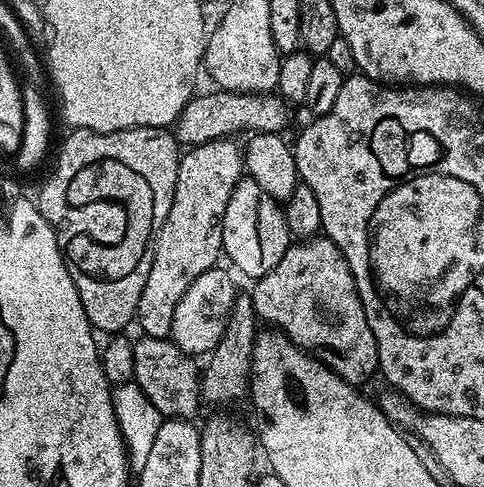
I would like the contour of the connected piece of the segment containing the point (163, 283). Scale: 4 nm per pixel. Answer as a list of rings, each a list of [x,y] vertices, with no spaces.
[[[222,139],[219,141],[208,141],[202,145],[192,146],[188,151],[180,154],[177,162],[177,182],[175,183],[175,195],[171,203],[171,211],[167,211],[167,219],[161,224],[161,229],[156,235],[153,242],[153,262],[151,263],[151,271],[147,275],[147,283],[143,283],[143,295],[139,295],[139,307],[135,318],[136,328],[141,328],[140,331],[147,337],[168,338],[173,331],[173,320],[175,319],[175,307],[179,307],[179,299],[183,299],[183,291],[187,291],[187,287],[191,287],[191,283],[195,283],[195,279],[199,279],[199,275],[203,275],[203,271],[214,268],[218,264],[217,256],[222,256],[223,250],[221,247],[221,236],[223,235],[223,211],[227,211],[227,199],[231,199],[231,191],[235,191],[235,187],[243,176],[245,167],[245,159],[243,149],[240,144],[236,145],[236,140]]]

